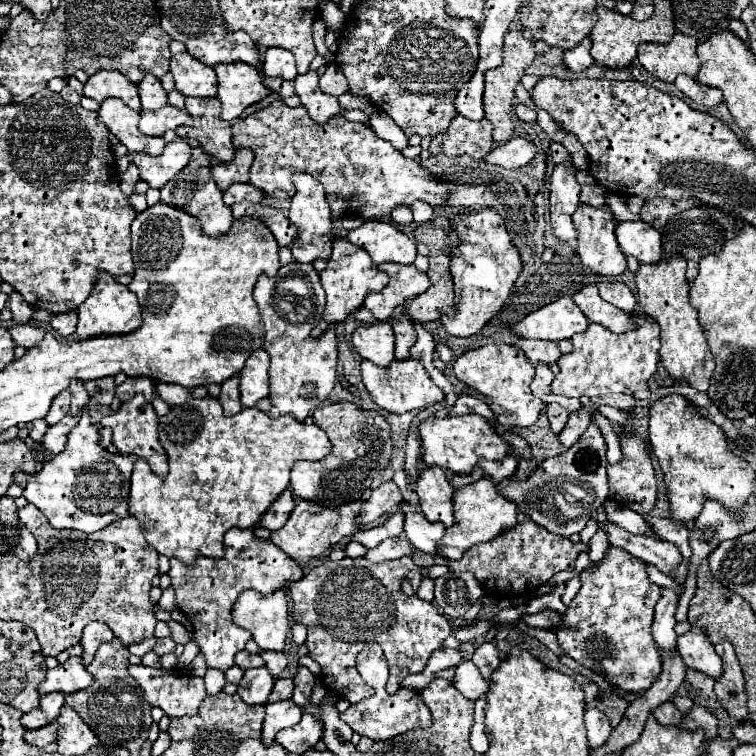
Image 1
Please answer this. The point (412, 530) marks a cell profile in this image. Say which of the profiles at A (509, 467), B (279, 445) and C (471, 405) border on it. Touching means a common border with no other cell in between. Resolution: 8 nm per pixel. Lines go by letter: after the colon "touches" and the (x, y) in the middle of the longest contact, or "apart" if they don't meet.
A: apart
B: apart
C: apart

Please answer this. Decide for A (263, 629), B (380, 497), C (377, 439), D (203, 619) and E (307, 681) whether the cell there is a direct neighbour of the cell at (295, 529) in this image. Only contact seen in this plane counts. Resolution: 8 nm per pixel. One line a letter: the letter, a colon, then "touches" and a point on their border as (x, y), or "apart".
A: apart
B: touches (356, 514)
C: touches (328, 507)
D: touches (285, 554)
E: apart

